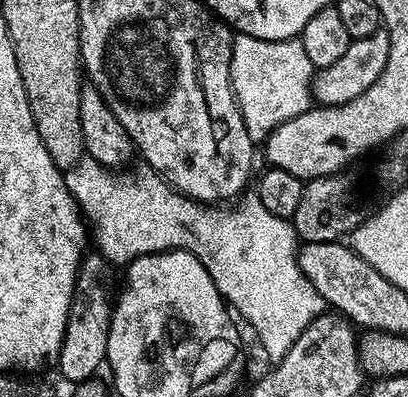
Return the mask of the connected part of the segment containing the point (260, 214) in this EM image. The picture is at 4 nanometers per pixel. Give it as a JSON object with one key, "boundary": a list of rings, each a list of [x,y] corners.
{"boundary":[[[82,156],[70,170],[64,171],[67,192],[71,192],[77,202],[77,208],[91,231],[92,241],[93,238],[97,241],[96,249],[114,268],[124,268],[139,256],[164,254],[167,250],[185,250],[194,254],[203,268],[207,268],[221,297],[238,315],[241,313],[246,324],[257,333],[261,350],[270,358],[270,363],[281,362],[283,356],[291,352],[291,344],[299,340],[307,324],[311,324],[311,320],[327,310],[324,300],[310,291],[307,276],[303,276],[303,272],[297,267],[298,247],[293,246],[295,235],[292,221],[275,216],[267,208],[263,208],[253,192],[246,193],[240,201],[233,204],[238,206],[233,206],[230,210],[217,210],[221,208],[194,202],[192,198],[180,194],[174,186],[170,186],[150,166],[138,166],[138,170],[114,172],[108,166],[100,166],[94,158]]]}

